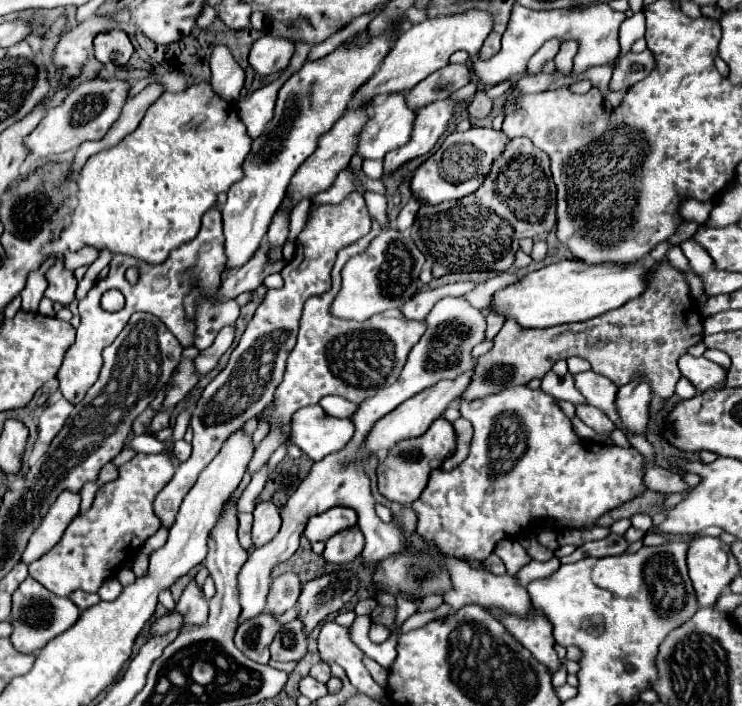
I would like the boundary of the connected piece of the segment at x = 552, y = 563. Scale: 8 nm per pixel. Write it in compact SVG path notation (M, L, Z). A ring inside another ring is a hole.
M552 558L552 560L548 560L548 562L536 562L536 560L532 560L532 562L528 562L526 566L522 566L522 568L518 570L516 580L518 580L518 584L526 586L528 582L532 582L532 580L536 580L536 578L546 578L546 576L550 576L558 566L560 566L558 558Z

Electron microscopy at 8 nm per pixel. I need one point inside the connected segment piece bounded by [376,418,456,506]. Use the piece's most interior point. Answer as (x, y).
(403, 474)

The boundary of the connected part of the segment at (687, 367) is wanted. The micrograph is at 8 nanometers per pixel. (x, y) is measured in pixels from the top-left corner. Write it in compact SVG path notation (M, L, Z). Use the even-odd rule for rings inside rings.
M684 354L678 360L678 368L680 368L682 376L688 378L694 384L694 388L700 392L714 388L726 380L726 368L706 360L704 356L694 358L690 354Z

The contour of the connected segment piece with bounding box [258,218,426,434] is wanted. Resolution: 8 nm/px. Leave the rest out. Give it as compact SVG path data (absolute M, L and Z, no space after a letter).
M372 218L371 231L355 242L343 248L337 254L332 270L332 288L322 296L314 296L304 304L304 314L300 320L300 334L294 350L288 356L288 366L282 384L276 388L276 404L270 410L264 410L258 418L268 416L268 422L280 422L284 432L290 432L290 418L298 408L314 406L324 396L342 396L350 402L360 402L380 386L392 384L404 364L410 348L426 332L426 322L408 320L396 308L380 312L364 322L342 320L330 314L330 304L340 290L340 272L350 258L365 251L371 241L381 232L381 226Z

